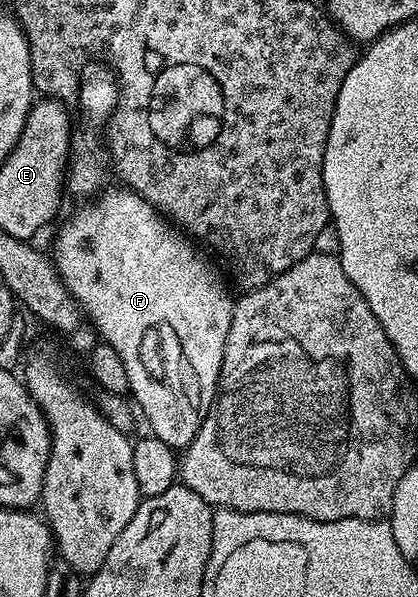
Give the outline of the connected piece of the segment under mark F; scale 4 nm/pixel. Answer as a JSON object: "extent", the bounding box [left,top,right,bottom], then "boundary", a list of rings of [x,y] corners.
{"extent":[54,186,234,450],"boundary":[[[127,186],[119,187],[112,188],[109,192],[107,190],[101,191],[91,202],[85,203],[88,204],[85,208],[78,209],[61,226],[60,233],[56,236],[54,265],[56,273],[62,278],[70,295],[80,303],[80,310],[84,313],[87,323],[96,327],[96,332],[100,335],[97,337],[103,343],[114,346],[114,350],[118,350],[118,355],[122,358],[126,369],[128,392],[142,413],[143,419],[144,416],[148,419],[148,424],[152,427],[149,428],[151,435],[157,436],[162,442],[166,442],[166,446],[170,446],[174,450],[183,450],[192,441],[194,434],[198,434],[206,414],[212,408],[212,400],[216,397],[216,384],[220,381],[226,338],[230,334],[234,296],[228,293],[228,284],[220,277],[219,270],[199,252],[201,249],[181,229],[173,226],[165,217],[161,216],[156,209],[150,206],[150,202],[146,202],[146,198],[142,198]]]}

